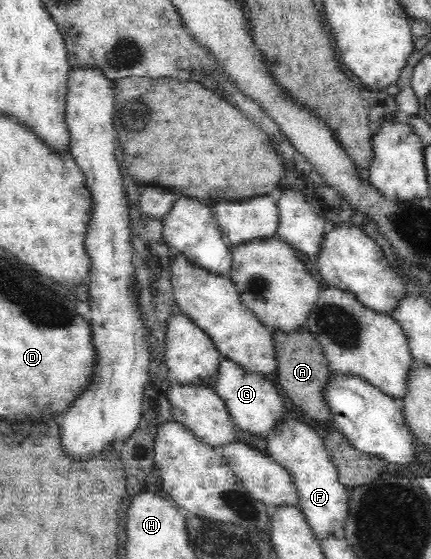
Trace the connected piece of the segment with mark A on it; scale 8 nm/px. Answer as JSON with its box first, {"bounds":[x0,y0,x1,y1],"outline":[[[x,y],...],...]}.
{"bounds":[271,325,331,420],"outline":[[[302,325],[293,331],[286,332],[278,329],[271,332],[271,339],[275,350],[276,385],[284,390],[292,402],[302,408],[308,416],[316,420],[328,420],[330,411],[324,401],[322,390],[327,383],[331,371],[325,359],[321,344],[318,339]]]}

